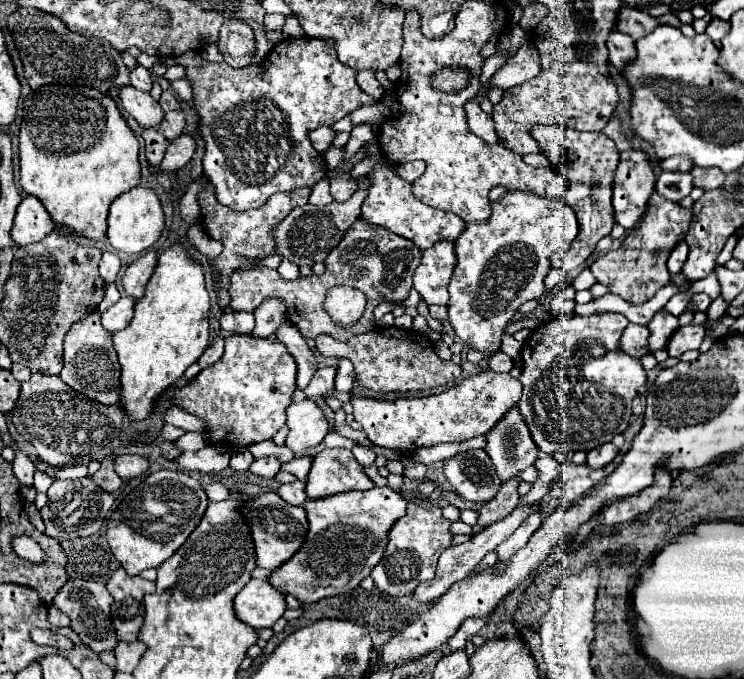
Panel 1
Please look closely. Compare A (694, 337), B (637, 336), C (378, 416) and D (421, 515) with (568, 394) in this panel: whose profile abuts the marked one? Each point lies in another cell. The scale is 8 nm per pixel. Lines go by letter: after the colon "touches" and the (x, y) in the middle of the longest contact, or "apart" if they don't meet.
A: apart
B: touches (620, 348)
C: touches (521, 390)
D: apart

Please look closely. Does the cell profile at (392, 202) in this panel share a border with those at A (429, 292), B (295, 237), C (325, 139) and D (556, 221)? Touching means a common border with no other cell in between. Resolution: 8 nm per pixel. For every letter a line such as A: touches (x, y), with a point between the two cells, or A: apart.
A: touches (437, 243)
B: touches (362, 203)
C: apart
D: touches (461, 233)

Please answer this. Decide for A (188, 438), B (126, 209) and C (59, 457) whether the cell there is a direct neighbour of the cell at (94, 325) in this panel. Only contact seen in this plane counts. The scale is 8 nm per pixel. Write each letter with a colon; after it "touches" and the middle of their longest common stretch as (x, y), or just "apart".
A: apart
B: apart
C: touches (85, 395)

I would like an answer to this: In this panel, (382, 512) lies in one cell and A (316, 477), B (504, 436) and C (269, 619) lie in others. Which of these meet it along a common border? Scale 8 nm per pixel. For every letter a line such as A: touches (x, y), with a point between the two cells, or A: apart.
A: touches (340, 492)
B: apart
C: touches (275, 587)

